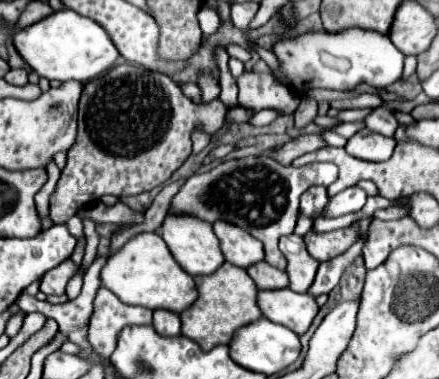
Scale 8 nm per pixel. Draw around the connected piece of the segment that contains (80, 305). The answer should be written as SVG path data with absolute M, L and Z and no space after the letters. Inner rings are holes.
M98 256L94 260L94 264L86 270L84 274L84 286L82 292L76 300L68 300L66 304L48 304L48 302L40 302L28 294L22 294L16 304L20 306L22 312L40 312L46 318L54 318L60 326L60 330L68 330L70 332L70 340L74 344L78 344L82 348L82 358L88 360L88 354L92 352L90 344L86 344L86 330L88 330L88 320L92 314L92 306L94 306L94 298L98 288L102 286L100 282L100 270L104 268L108 256Z

